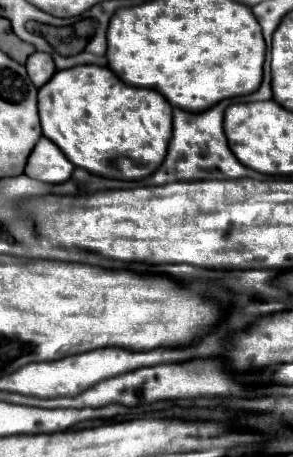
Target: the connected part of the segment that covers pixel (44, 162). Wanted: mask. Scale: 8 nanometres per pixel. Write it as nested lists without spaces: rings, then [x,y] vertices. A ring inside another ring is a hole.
[[[41,136],[41,140],[35,144],[27,166],[25,166],[25,174],[29,178],[41,180],[41,182],[49,182],[49,184],[59,184],[71,178],[73,174],[73,164],[65,158],[65,154],[59,150],[59,146],[55,146],[49,138]]]

